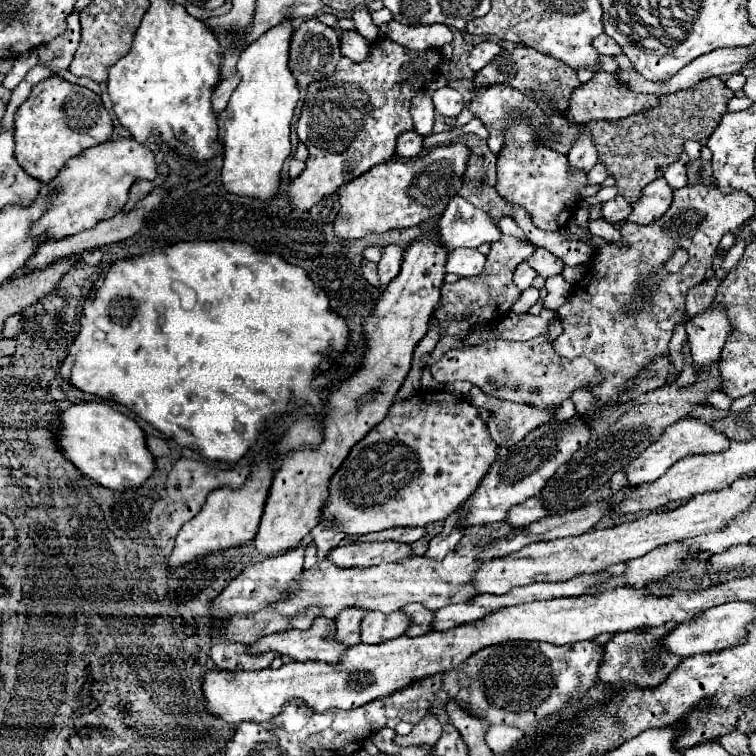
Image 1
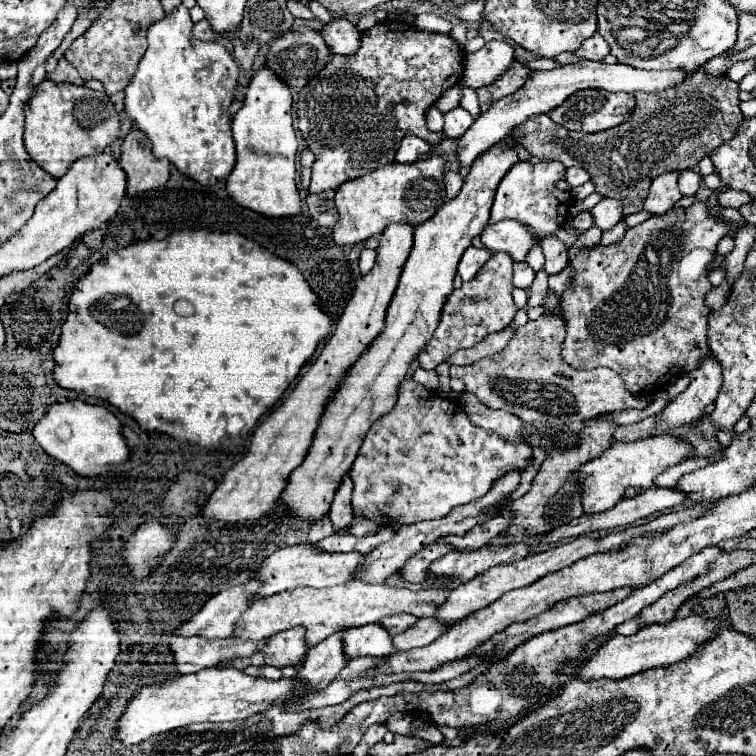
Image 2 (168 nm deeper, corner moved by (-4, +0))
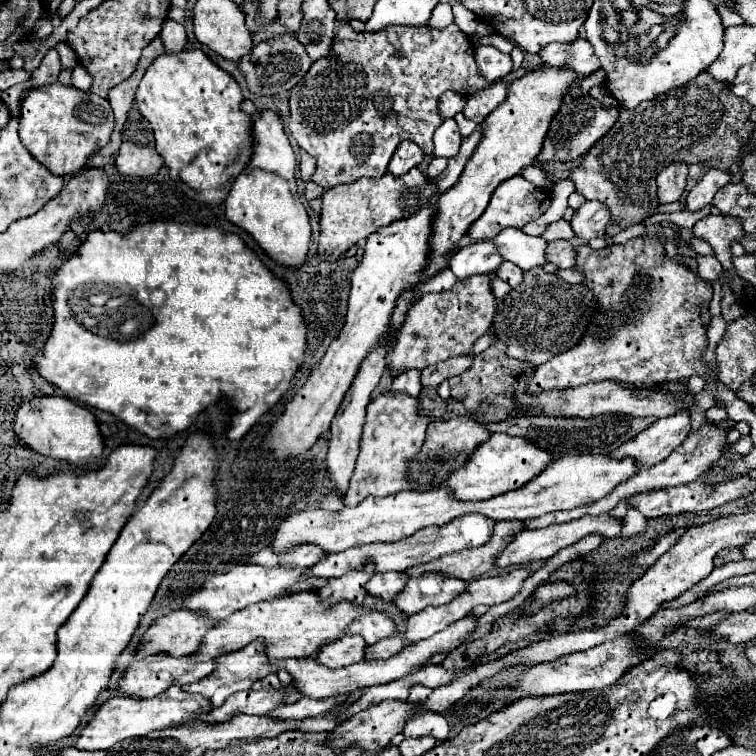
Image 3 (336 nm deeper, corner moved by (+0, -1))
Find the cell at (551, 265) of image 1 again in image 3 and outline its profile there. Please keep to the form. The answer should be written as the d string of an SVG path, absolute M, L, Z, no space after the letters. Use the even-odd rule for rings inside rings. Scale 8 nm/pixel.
M552 241L548 245L548 261L560 269L570 269L576 265L576 247L570 241Z

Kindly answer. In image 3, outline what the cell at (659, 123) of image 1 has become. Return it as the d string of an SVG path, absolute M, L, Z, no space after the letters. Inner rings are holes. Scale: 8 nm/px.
M702 71L696 79L688 81L686 85L666 91L652 101L640 103L634 109L622 109L614 127L582 157L582 165L572 171L572 181L576 191L586 199L602 201L610 209L610 223L606 227L606 235L616 235L622 229L646 223L654 215L658 215L660 201L656 197L656 175L674 161L684 163L704 163L706 167L714 169L730 169L736 161L740 147L746 145L748 137L754 131L754 123L750 121L752 105L746 99L736 97L726 83L716 83L706 71Z

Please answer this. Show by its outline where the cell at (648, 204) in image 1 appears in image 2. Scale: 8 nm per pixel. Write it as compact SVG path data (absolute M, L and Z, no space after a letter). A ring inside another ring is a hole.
M668 172L668 174L662 174L660 178L656 178L650 186L650 192L648 192L648 198L644 202L644 210L654 214L654 216L660 216L660 214L666 214L680 198L680 190L678 190L678 174L680 172Z

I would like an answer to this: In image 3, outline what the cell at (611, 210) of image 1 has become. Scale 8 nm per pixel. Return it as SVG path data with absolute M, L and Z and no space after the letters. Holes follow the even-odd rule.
M586 201L572 217L570 221L572 231L578 239L590 241L594 237L602 237L604 229L608 225L608 209L602 207L602 203Z

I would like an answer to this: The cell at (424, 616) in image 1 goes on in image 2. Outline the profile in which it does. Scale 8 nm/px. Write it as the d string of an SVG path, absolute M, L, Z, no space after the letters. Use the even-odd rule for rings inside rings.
M396 614L396 616L390 616L390 618L384 618L380 624L386 626L390 630L390 634L400 634L400 632L406 632L412 622L416 622L418 618L414 618L412 614Z

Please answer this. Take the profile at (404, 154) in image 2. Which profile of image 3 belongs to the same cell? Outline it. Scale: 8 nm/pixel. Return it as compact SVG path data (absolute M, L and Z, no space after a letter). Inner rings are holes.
M404 141L394 151L394 155L390 159L390 165L388 165L388 171L392 175L404 175L412 167L418 167L422 163L422 159L424 159L422 149L416 143L412 143L412 141Z

